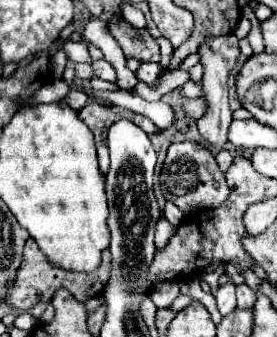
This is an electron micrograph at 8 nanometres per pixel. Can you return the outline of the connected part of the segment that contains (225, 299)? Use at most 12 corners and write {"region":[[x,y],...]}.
{"region":[[224,284],[216,292],[222,316],[236,310],[236,288]]}

